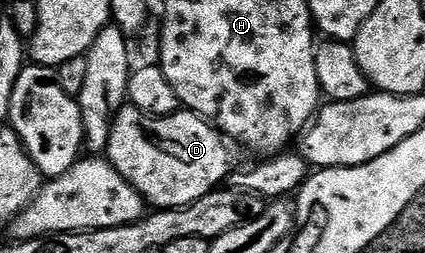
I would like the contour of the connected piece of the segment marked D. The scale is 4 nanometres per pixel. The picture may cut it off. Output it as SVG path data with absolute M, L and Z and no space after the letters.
M122 106L113 118L107 159L110 166L119 170L119 174L154 209L182 208L208 192L220 189L235 171L237 156L232 152L230 141L222 136L207 120L201 119L195 112L178 110L175 114L155 119L143 114L132 106Z

